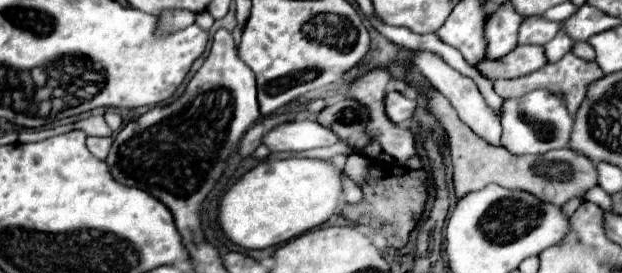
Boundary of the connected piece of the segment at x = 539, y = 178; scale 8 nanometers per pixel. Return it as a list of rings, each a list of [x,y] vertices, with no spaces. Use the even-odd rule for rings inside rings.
[[[409,72],[407,82],[411,86],[417,86],[423,90],[423,94],[429,98],[429,110],[437,116],[437,120],[441,122],[441,126],[445,128],[445,132],[449,136],[449,148],[451,148],[451,158],[453,158],[453,186],[455,186],[457,198],[463,198],[467,192],[481,190],[487,184],[495,182],[505,188],[517,188],[517,190],[531,192],[537,198],[541,198],[543,202],[563,206],[571,198],[585,198],[587,190],[597,186],[597,168],[587,156],[583,156],[571,148],[545,152],[541,156],[513,156],[509,150],[489,146],[475,132],[471,132],[459,120],[459,116],[457,116],[455,108],[449,104],[449,100],[445,100],[445,96],[441,96],[441,92],[437,92],[421,74]],[[559,164],[567,164],[569,174],[563,174],[559,170],[561,168]]]

